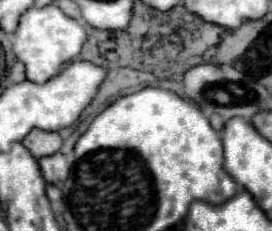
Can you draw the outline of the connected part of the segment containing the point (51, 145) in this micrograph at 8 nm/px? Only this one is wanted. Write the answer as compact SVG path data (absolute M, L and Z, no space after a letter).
M34 128L24 140L22 144L34 154L34 158L44 158L44 156L52 156L56 152L60 152L62 146L62 138L58 132L44 132Z

